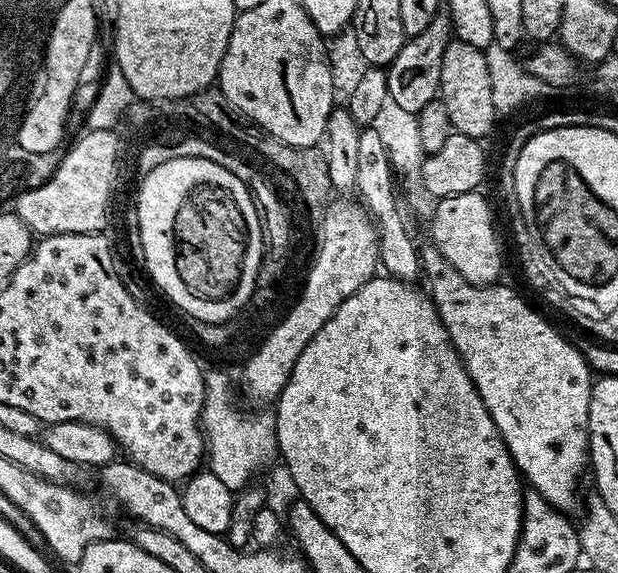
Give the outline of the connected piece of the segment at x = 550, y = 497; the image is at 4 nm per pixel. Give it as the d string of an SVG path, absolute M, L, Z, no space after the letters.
M433 245L421 248L420 258L422 261L421 274L426 275L426 283L430 286L428 298L438 311L440 321L446 327L448 337L452 345L458 350L458 356L462 358L462 363L466 366L466 372L470 374L470 379L474 387L480 393L500 437L506 442L506 447L510 450L510 455L514 458L514 464L518 466L519 472L524 476L525 482L533 490L539 491L545 499L552 504L556 510L563 513L573 512L573 507L578 503L578 486L582 483L582 474L588 471L588 452L590 449L590 434L588 433L588 405L590 404L590 389L592 386L592 368L586 361L586 356L582 354L577 346L573 347L552 324L546 319L541 319L516 292L510 287L503 285L487 285L481 287L472 281L468 281L458 272L453 265L440 253L440 249Z

